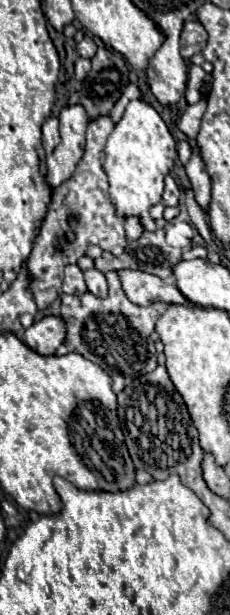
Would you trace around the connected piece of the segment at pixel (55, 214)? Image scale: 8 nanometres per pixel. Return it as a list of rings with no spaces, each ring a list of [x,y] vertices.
[[[98,117],[88,123],[86,149],[82,161],[76,165],[74,179],[68,179],[52,193],[52,203],[40,227],[40,237],[36,239],[34,249],[28,257],[28,271],[32,277],[30,289],[40,311],[46,309],[60,295],[64,267],[76,263],[82,255],[86,255],[88,245],[98,245],[112,255],[121,255],[128,245],[124,217],[118,217],[116,209],[112,209],[112,201],[108,197],[108,177],[102,169],[104,145],[112,129],[114,123],[110,121],[110,117]]]

